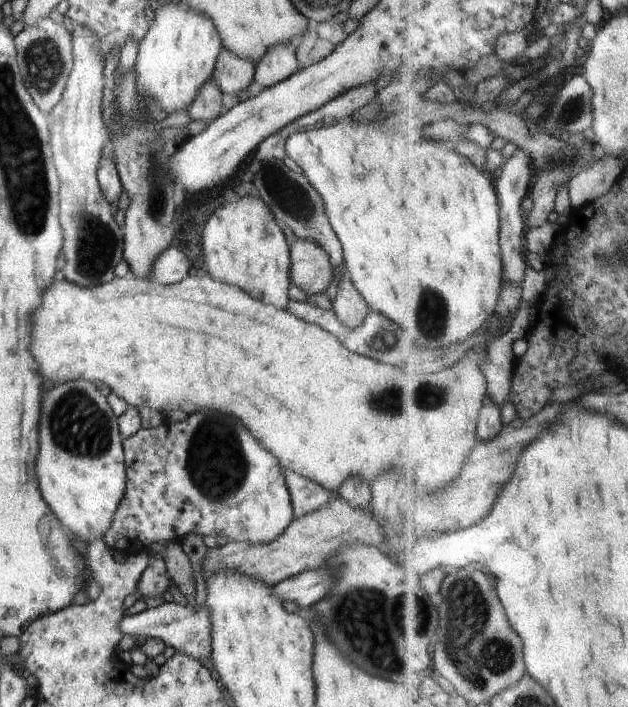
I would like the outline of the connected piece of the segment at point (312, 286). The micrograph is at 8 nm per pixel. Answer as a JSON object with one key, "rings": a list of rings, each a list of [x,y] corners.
{"rings":[[[294,239],[291,244],[289,276],[292,284],[307,296],[326,294],[333,279],[333,266],[326,251],[310,240]]]}

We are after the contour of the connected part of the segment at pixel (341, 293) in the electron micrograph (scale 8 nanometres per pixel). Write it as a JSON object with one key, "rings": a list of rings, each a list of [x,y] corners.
{"rings":[[[347,276],[340,279],[332,308],[342,326],[358,330],[368,316],[369,306]]]}

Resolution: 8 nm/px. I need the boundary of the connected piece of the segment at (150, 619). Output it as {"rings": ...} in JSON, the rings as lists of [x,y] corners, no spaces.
{"rings":[[[165,599],[160,606],[146,609],[142,613],[132,616],[124,615],[120,622],[120,632],[124,636],[132,636],[138,641],[146,638],[158,638],[176,651],[186,653],[188,656],[198,660],[202,666],[213,669],[212,658],[212,622],[210,612],[206,608],[206,602],[195,607],[193,604],[179,604],[171,599]]]}

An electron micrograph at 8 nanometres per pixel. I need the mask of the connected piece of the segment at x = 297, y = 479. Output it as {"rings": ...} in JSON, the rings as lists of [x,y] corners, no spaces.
{"rings":[[[285,469],[284,482],[292,499],[294,518],[320,510],[333,495],[312,480],[288,469]]]}

